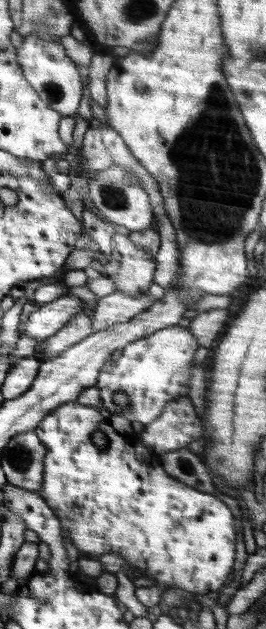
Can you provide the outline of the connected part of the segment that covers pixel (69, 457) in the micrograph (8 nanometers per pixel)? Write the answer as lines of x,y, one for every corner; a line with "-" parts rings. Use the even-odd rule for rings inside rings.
65,403
59,408
54,409
42,419
42,422
32,431
38,433
38,437
42,443
46,445
48,451
45,457
45,480
42,480
42,488
37,492
40,497
48,503
48,506
60,521
60,529
62,534
70,535
70,539
74,547
78,549
81,556
88,556
90,558
98,558
107,552
119,553
125,560
125,568
140,570
140,572
152,576
156,585
166,585
168,588
182,588
195,594
208,594
210,590
219,590
224,586
232,566
234,566
234,558
236,558
236,528
234,528
234,514
232,510
220,502
218,498
214,498
212,493
202,492
198,489
190,487
190,485
182,483
178,479
170,476
162,466
163,454
153,454
148,451
146,447
139,441
135,434
126,434
126,432
118,432
114,429
114,424
110,424
110,416
102,415
95,406
86,406
77,403
-
94,431
102,431
108,442
108,446
104,449
98,448
92,442
92,434

